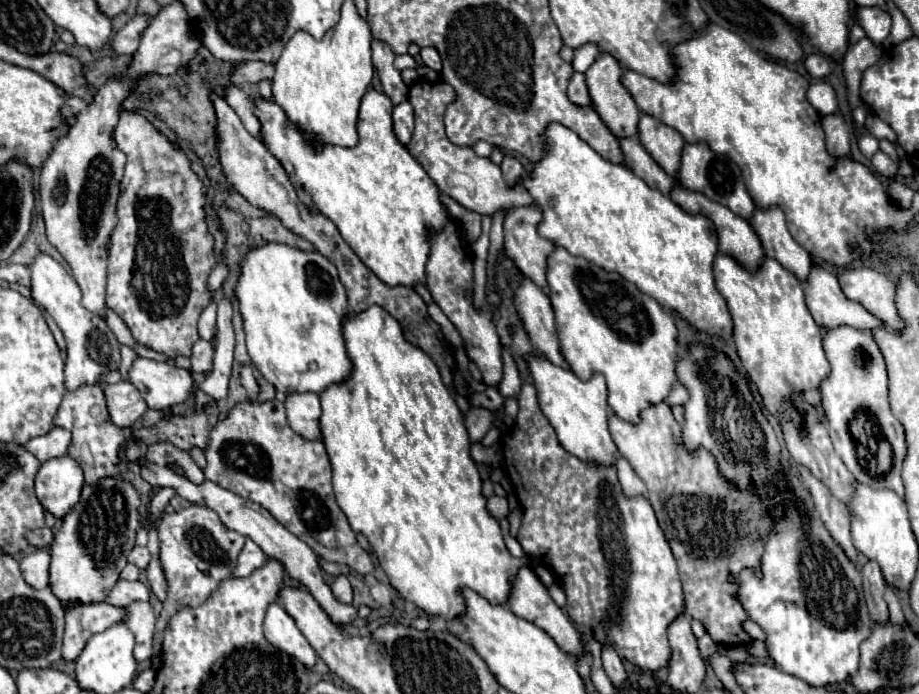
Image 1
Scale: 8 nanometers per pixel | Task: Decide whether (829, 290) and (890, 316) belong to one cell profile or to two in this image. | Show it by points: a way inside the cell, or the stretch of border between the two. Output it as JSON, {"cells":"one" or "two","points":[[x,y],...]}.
{"cells":"two","points":[[838,276],[841,289],[845,292],[845,295],[849,299],[861,303],[867,311],[872,312],[873,315],[881,319],[885,323],[886,328]]}

